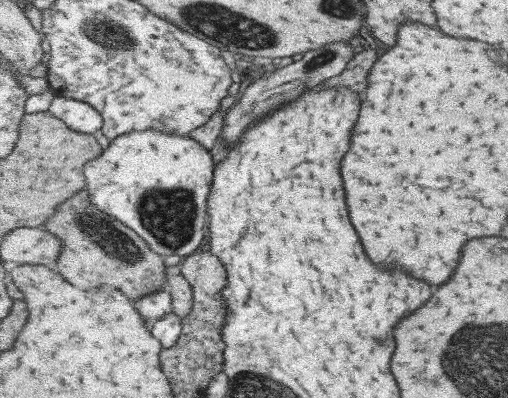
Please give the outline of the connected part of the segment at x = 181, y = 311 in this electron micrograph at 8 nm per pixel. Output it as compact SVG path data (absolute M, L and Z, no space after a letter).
M181 264L167 267L167 282L172 295L174 314L183 320L194 312L194 290L189 280L183 276Z

